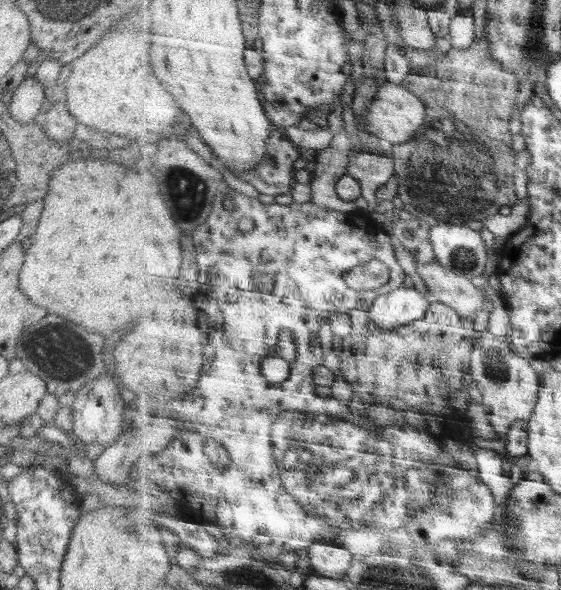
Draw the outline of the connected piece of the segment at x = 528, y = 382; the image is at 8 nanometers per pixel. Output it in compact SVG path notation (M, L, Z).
M489 330L479 332L476 337L469 372L482 392L484 409L495 430L499 432L498 439L506 441L515 421L529 421L536 412L542 386L540 373L532 366L532 362L518 355L507 336L493 335Z

